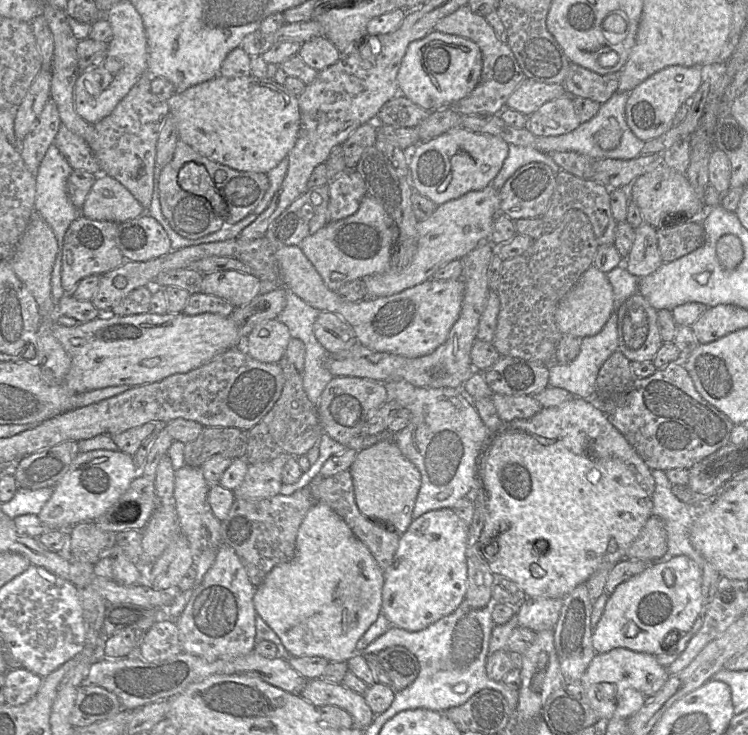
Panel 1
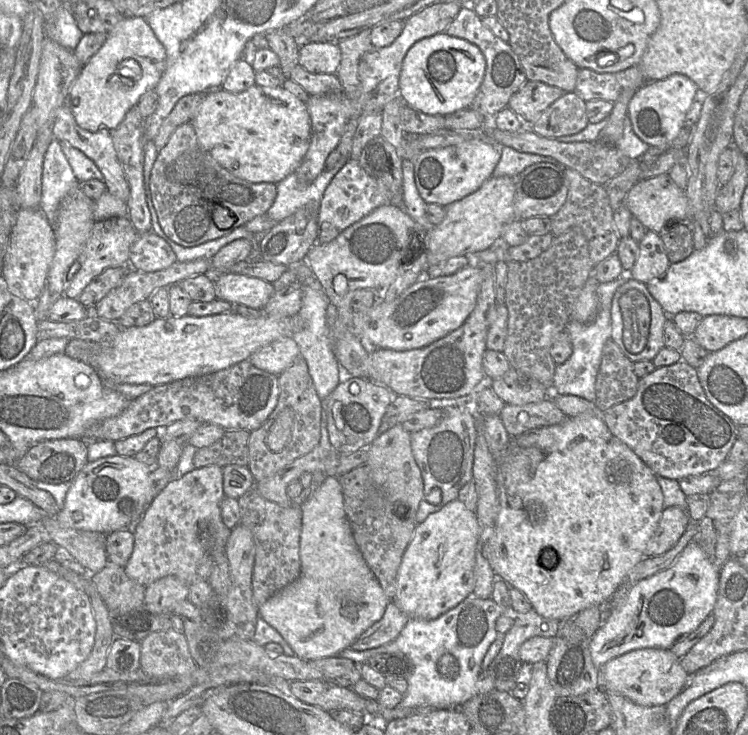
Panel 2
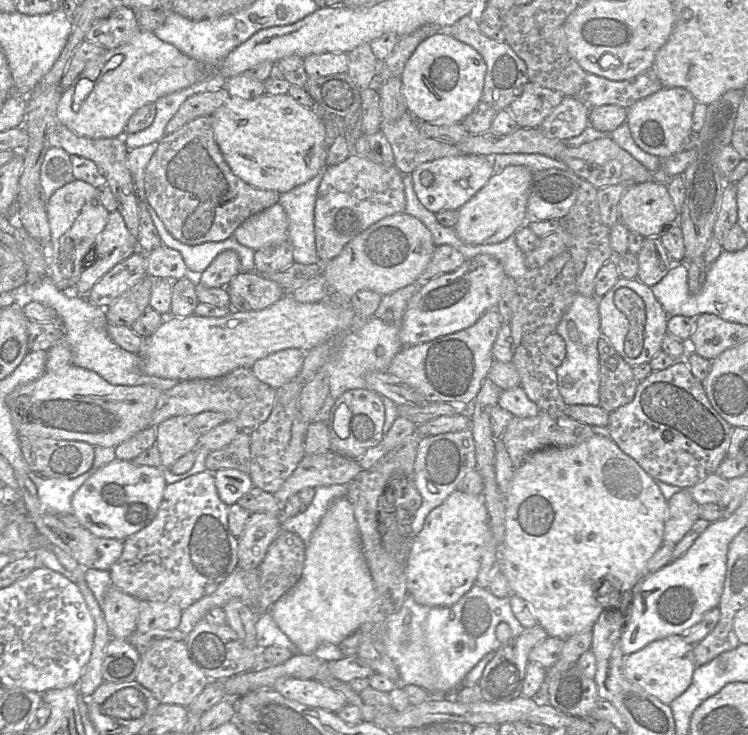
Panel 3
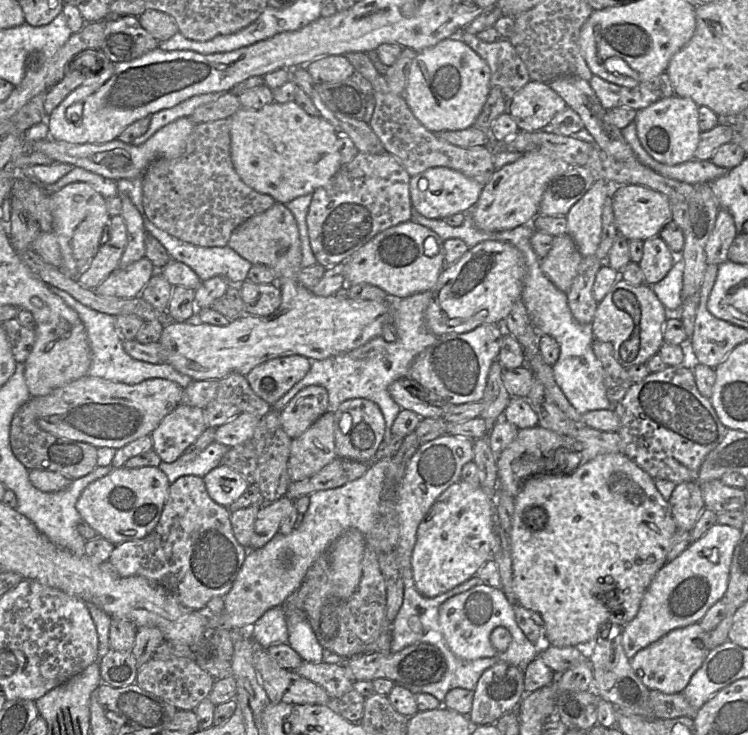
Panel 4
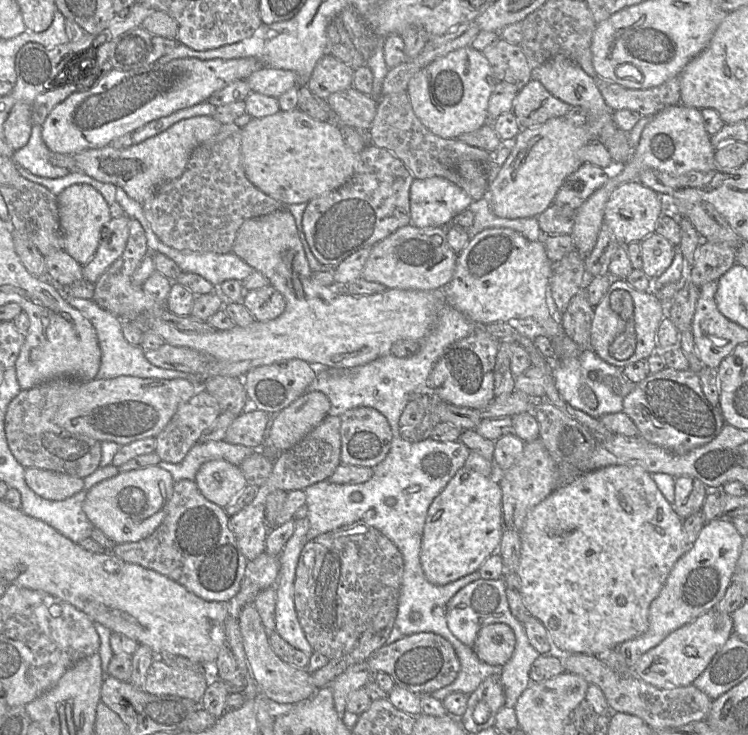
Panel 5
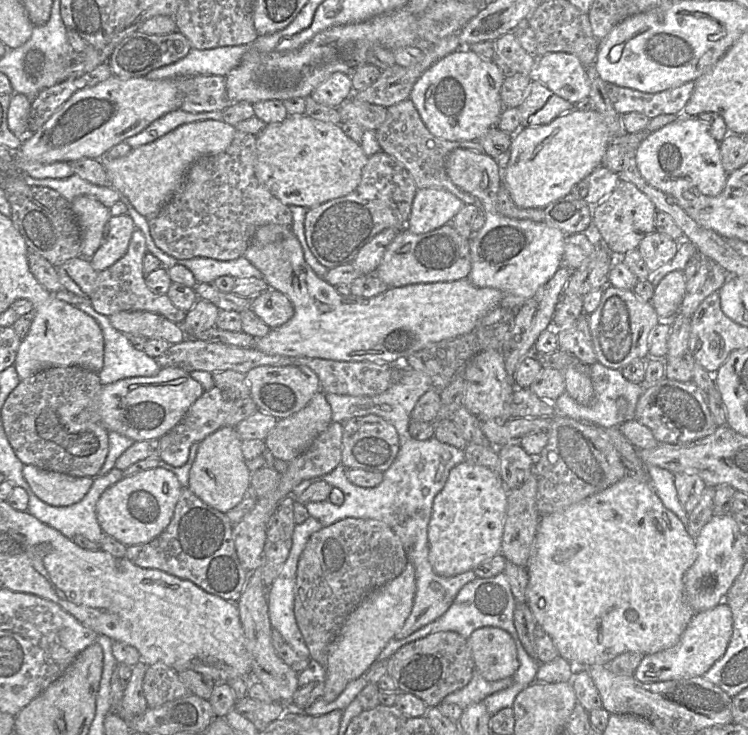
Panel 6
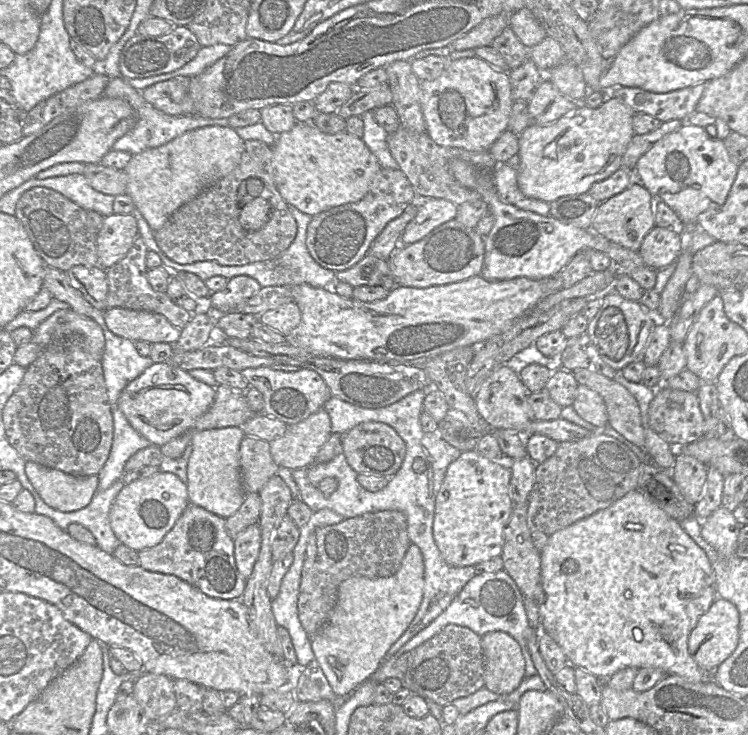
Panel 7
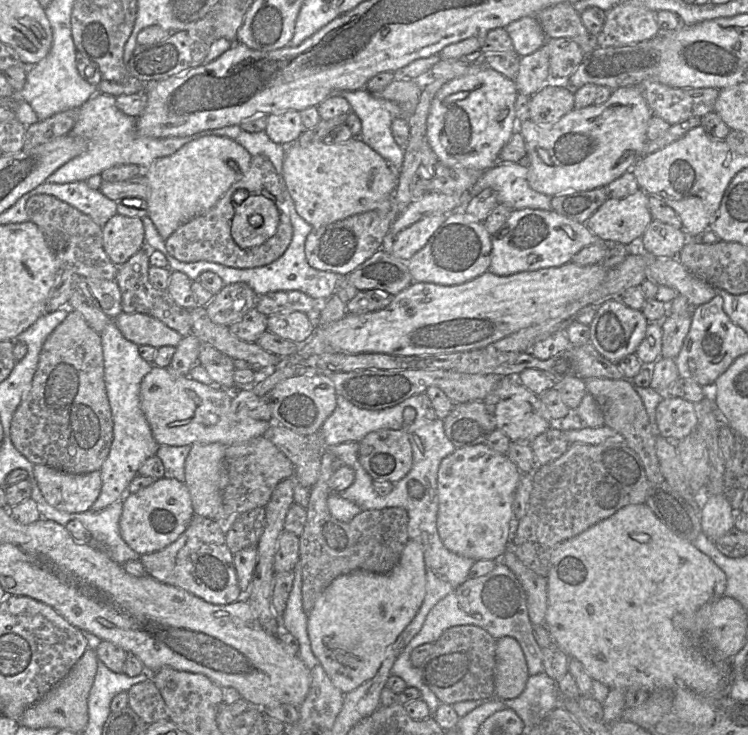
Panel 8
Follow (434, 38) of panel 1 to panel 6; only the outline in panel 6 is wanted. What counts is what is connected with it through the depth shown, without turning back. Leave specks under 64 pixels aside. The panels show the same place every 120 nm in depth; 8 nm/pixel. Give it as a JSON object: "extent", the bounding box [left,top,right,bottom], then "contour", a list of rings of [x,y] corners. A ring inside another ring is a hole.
{"extent":[410,48,505,141],"contour":[[[460,48],[430,66],[419,78],[410,93],[413,102],[427,129],[436,137],[448,141],[479,140],[490,128],[496,127],[504,110],[500,89],[505,76],[492,61],[486,60],[469,48]]]}

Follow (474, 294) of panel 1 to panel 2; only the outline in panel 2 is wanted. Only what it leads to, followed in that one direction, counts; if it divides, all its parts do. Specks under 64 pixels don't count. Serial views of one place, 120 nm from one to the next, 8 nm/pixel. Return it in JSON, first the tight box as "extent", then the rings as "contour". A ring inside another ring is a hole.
{"extent":[368,263,496,399],"contour":[[[480,263],[479,266],[482,270],[483,280],[476,306],[463,325],[445,337],[423,348],[406,351],[379,348],[372,353],[368,353],[368,380],[386,386],[395,393],[396,396],[410,397],[413,399],[455,399],[474,392],[478,383],[486,377],[482,366],[482,358],[487,350],[487,332],[495,318],[496,311],[494,291],[495,265]]]}

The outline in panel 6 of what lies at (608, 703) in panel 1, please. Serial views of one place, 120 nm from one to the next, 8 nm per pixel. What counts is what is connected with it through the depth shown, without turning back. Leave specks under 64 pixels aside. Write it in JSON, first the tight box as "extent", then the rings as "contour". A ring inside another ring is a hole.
{"extent":[633,602,732,683],"contour":[[[721,602],[711,609],[695,613],[678,643],[660,652],[645,655],[633,675],[642,683],[702,676],[724,655],[732,634],[732,611],[725,602]]]}

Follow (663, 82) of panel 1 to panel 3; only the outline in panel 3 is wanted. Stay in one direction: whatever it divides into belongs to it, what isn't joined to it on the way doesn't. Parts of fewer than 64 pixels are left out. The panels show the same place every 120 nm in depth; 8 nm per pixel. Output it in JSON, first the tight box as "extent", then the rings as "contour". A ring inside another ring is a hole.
{"extent":[627,87,696,158],"contour":[[[663,87],[628,108],[627,123],[635,143],[645,152],[659,158],[677,153],[694,133],[692,117],[696,100],[683,87]]]}

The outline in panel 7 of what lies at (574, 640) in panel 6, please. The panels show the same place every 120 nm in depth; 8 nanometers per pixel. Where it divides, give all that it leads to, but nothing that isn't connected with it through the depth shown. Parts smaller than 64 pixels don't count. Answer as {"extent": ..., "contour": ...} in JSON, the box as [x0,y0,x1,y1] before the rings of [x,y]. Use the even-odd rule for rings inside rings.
{"extent":[538,489,718,682],"contour":[[[638,489],[627,493],[610,507],[555,532],[540,551],[541,599],[538,600],[540,631],[547,633],[562,649],[569,664],[581,667],[597,678],[606,680],[626,667],[652,667],[674,674],[690,682],[712,679],[711,673],[701,670],[688,651],[688,638],[699,618],[705,614],[718,597],[715,589],[715,573],[705,551],[687,534],[682,525],[667,515],[658,505],[646,498]]]}

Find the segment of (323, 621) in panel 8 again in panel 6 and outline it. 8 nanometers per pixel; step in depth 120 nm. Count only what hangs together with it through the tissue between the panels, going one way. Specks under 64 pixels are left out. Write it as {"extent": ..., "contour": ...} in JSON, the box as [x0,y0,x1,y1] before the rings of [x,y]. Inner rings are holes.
{"extent":[323,561,415,701],"contour":[[[407,561],[399,576],[369,593],[348,616],[339,634],[329,645],[323,700],[334,701],[349,682],[369,669],[387,643],[403,627],[411,613],[415,593],[415,568],[412,562]]]}

